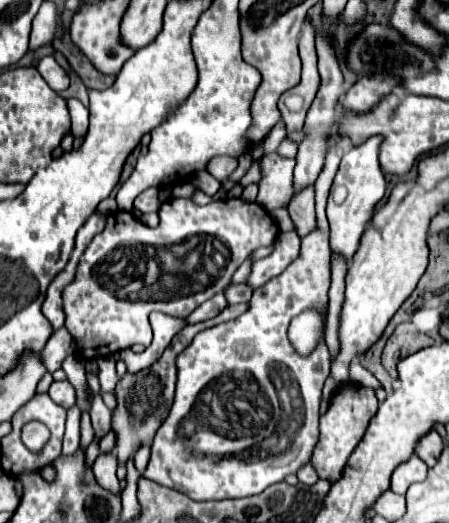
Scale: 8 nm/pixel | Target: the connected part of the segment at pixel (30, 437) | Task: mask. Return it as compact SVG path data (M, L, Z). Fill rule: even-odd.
M31 421L21 431L21 441L33 453L39 453L50 437L48 428L39 421Z

